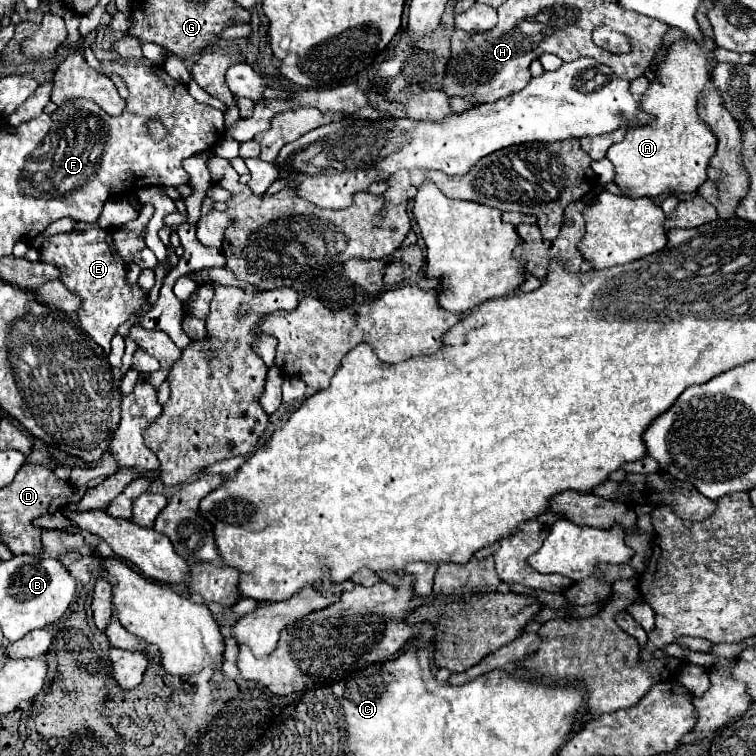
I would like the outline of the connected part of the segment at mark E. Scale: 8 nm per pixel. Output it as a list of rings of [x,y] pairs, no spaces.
[[[77,221],[71,233],[59,233],[45,239],[39,249],[39,261],[51,263],[61,271],[59,279],[81,299],[77,319],[83,331],[91,335],[105,353],[109,353],[109,341],[121,323],[131,315],[135,315],[135,323],[141,323],[143,315],[151,309],[149,293],[127,281],[127,263],[121,261],[121,255],[115,249],[113,229],[105,229],[99,223]]]

